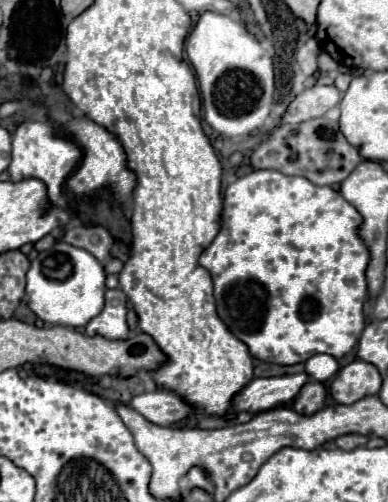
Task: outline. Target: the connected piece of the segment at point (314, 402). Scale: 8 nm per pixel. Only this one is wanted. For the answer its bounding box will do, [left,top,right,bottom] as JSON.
[293,382,325,416]

